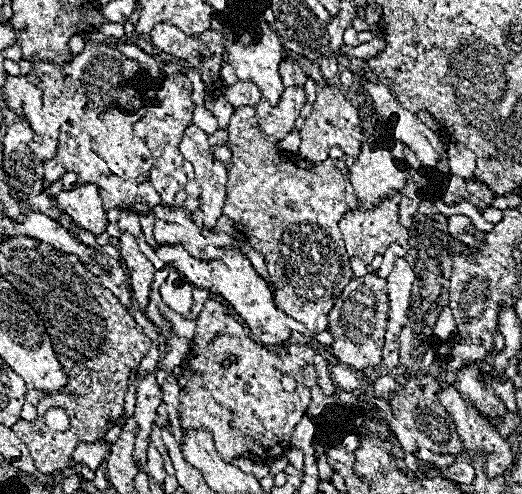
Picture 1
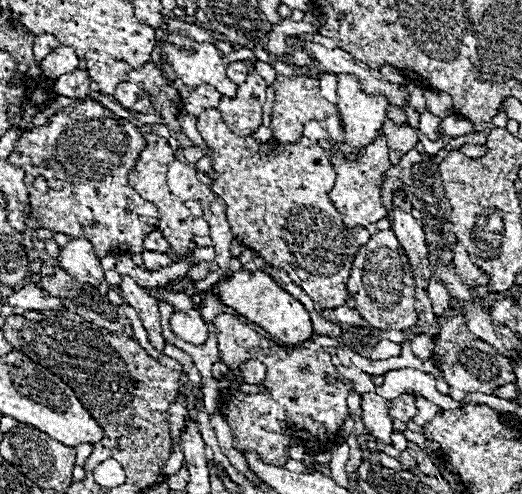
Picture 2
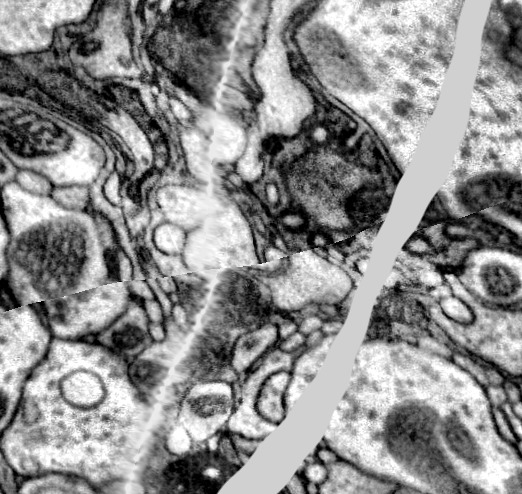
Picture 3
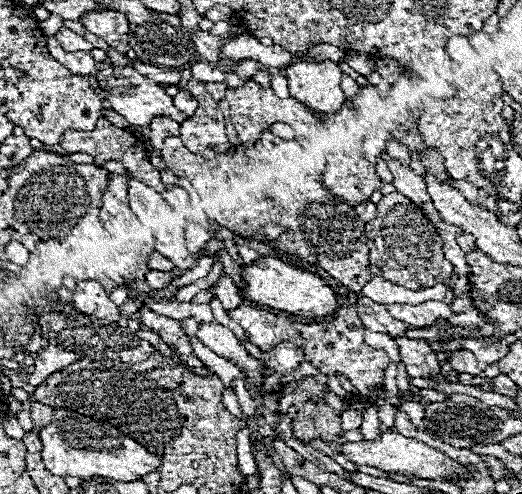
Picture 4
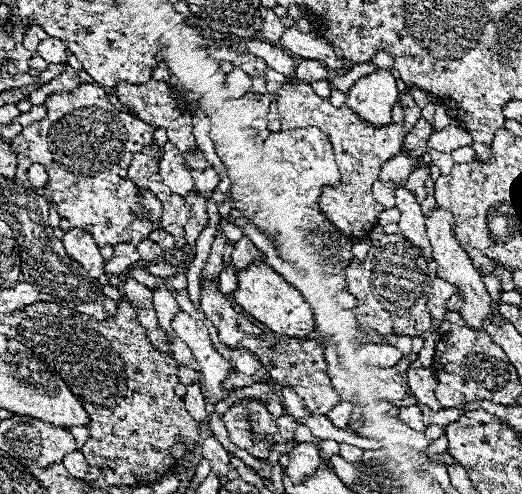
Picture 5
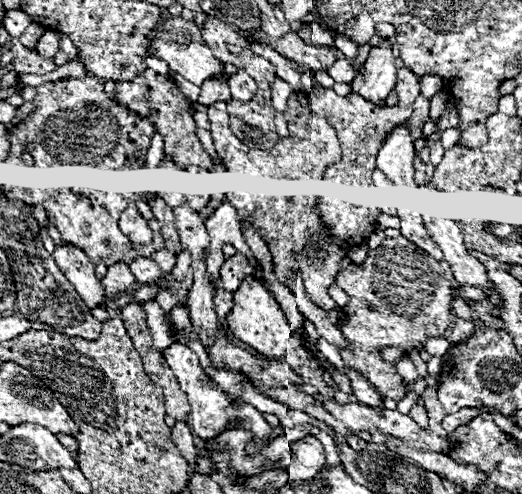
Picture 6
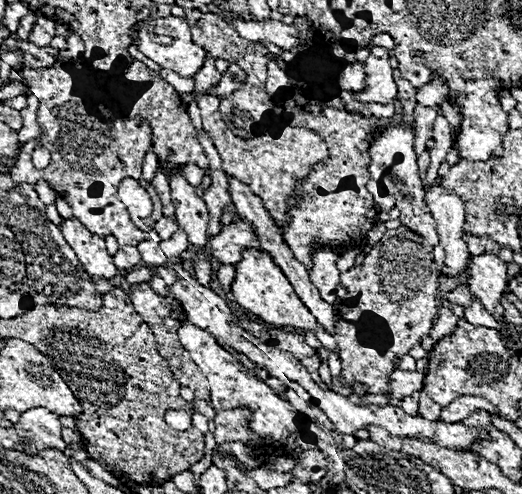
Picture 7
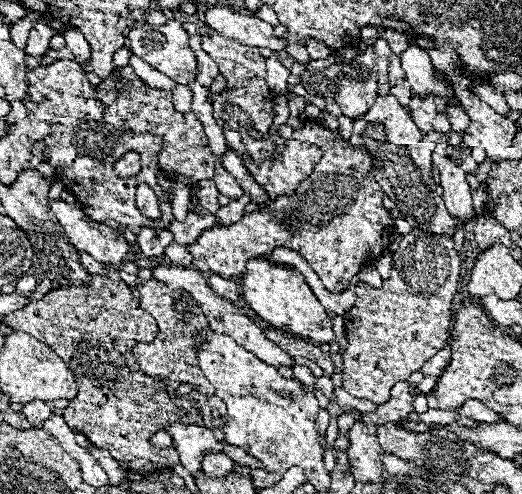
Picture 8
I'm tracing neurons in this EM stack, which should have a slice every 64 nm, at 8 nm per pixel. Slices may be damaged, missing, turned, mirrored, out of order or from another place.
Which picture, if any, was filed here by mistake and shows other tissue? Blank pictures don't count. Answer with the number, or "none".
3

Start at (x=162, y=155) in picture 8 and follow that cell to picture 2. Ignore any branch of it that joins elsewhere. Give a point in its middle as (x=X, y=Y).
(x=164, y=99)

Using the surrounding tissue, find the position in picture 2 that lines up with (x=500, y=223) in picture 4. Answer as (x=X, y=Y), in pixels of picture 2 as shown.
(x=481, y=289)

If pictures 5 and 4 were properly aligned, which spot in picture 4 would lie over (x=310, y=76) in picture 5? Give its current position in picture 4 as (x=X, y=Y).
(x=251, y=76)

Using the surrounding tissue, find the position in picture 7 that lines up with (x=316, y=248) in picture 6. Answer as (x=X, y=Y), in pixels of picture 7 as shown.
(x=317, y=246)

